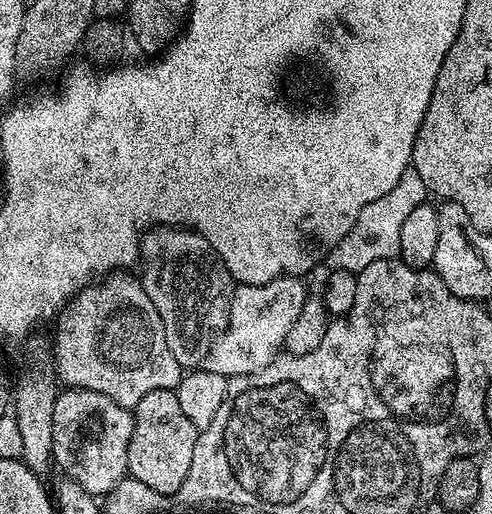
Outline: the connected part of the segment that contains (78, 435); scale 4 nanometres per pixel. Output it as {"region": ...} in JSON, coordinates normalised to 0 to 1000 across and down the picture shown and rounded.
{"region":[[[130,755],[114,768],[110,833],[118,839],[118,868],[130,874],[130,914],[175,957],[215,965],[260,922],[260,874],[272,840],[270,800],[232,786],[224,770],[189,759]]]}

